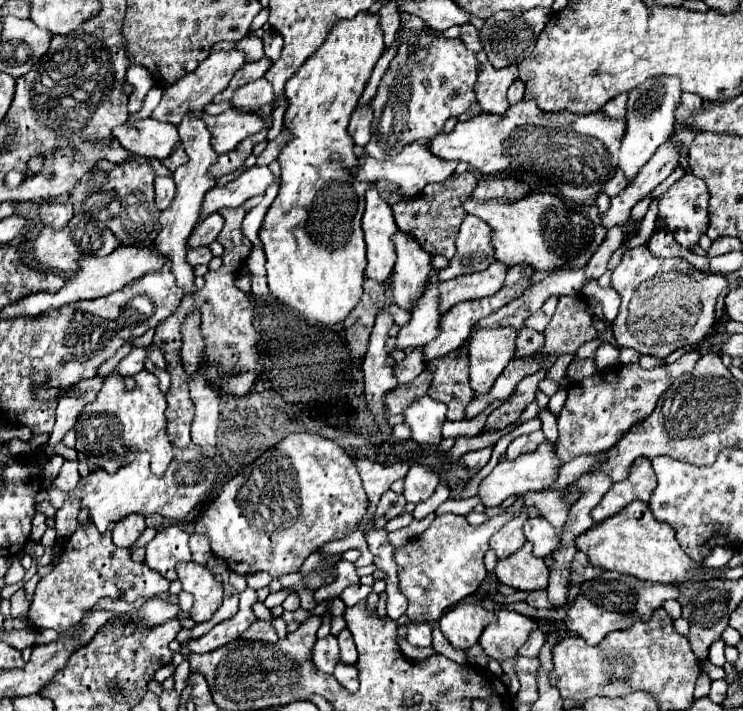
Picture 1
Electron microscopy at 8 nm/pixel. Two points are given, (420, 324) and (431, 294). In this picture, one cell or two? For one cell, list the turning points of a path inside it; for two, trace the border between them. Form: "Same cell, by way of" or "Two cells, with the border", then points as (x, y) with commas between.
Same cell, by way of (427, 309)

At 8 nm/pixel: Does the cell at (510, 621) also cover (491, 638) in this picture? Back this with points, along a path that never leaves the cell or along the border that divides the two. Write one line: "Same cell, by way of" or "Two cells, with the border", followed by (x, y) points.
Same cell, by way of (497, 632)

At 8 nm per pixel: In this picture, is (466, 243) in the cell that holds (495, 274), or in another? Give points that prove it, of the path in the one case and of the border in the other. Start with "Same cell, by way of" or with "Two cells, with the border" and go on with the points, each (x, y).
Two cells, with the border (442, 281), (458, 278), (463, 274), (468, 274), (469, 271), (480, 272), (486, 270), (493, 263), (494, 259)

